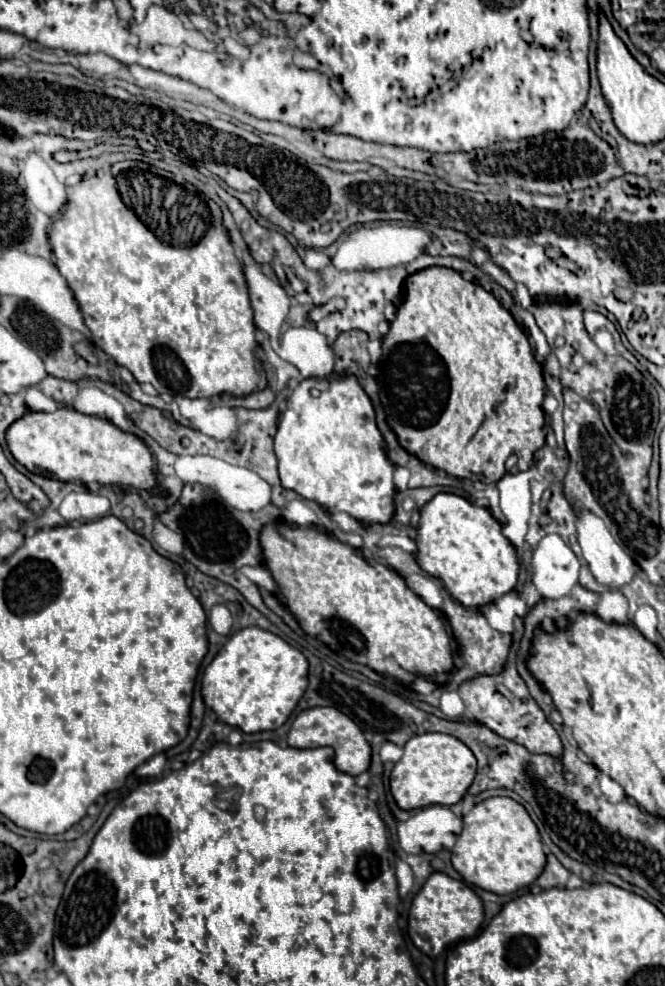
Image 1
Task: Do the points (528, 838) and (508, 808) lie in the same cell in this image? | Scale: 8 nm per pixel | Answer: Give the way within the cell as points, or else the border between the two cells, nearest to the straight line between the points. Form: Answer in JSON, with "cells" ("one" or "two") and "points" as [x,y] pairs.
{"cells":"one","points":[[521,837]]}

